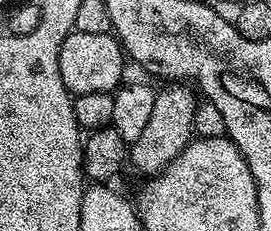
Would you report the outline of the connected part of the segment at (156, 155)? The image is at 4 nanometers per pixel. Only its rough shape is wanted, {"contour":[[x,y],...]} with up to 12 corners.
{"contour":[[196,90],[156,92],[130,168],[163,172],[195,133]]}

